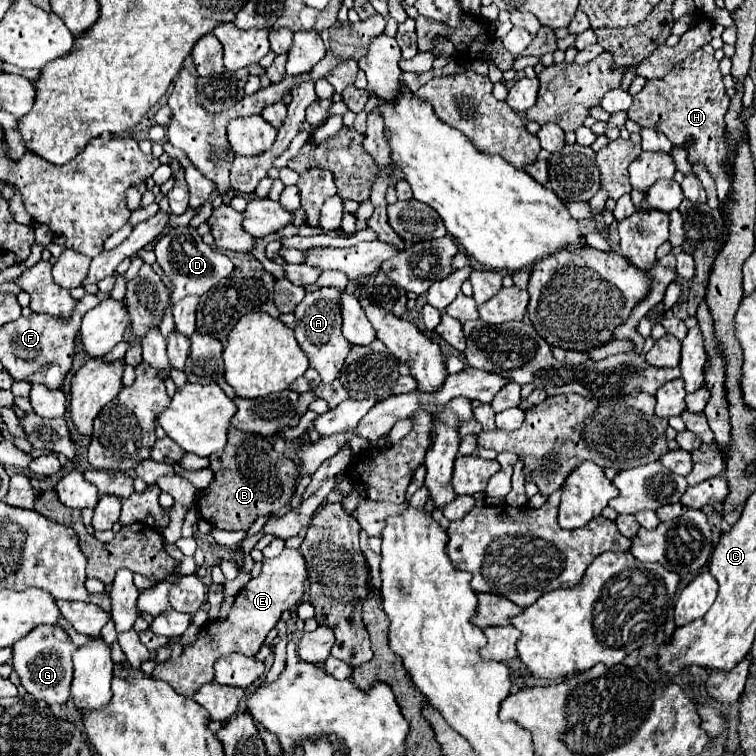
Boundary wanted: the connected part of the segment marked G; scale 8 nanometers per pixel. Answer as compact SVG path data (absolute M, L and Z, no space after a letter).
M39 625L35 627L27 637L13 643L13 669L19 675L21 685L31 693L35 699L45 701L47 705L53 703L67 703L71 697L71 677L73 677L73 665L71 665L71 653L77 647L69 639L67 631L61 625Z

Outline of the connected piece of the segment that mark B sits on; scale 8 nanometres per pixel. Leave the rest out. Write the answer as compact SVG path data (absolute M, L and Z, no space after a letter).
M229 427L229 433L227 433L227 445L225 449L221 449L219 453L211 453L207 459L209 459L209 469L213 471L215 479L213 483L199 491L197 493L197 509L201 513L201 517L211 523L213 527L217 529L223 529L223 531L247 531L253 521L259 517L259 515L273 515L277 513L279 509L283 509L287 505L287 501L291 499L291 491L297 483L297 477L295 477L295 463L287 457L281 457L275 453L271 441L263 435L257 435L257 433L243 433L235 427Z

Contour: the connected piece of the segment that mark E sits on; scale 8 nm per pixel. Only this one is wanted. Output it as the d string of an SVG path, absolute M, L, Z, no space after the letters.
M283 549L279 557L265 559L261 575L253 577L235 595L229 615L225 619L207 621L199 629L197 639L189 643L177 659L157 663L159 667L153 669L151 677L167 681L183 697L193 697L201 685L213 681L213 663L219 657L227 653L243 653L247 657L253 657L261 649L267 633L277 625L283 609L295 607L299 599L305 595L305 585L307 585L305 581L307 581L307 569L305 569L303 555L297 549Z

